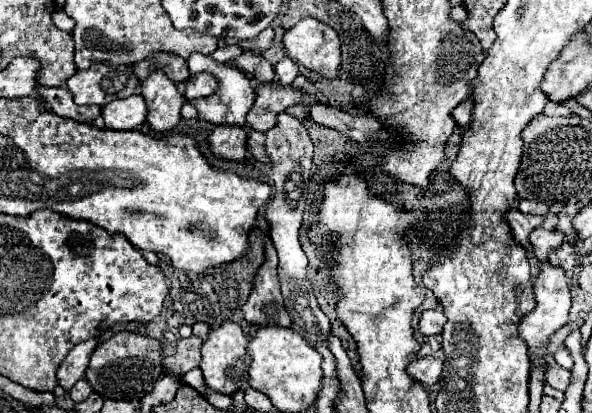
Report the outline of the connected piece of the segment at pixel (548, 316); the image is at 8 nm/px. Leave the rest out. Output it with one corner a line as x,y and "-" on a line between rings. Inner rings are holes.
542,262
538,276
532,280
532,288
534,288
536,308
532,312
528,312
528,314
522,316
518,332
526,340
526,344
530,348
530,360
532,360
532,366
534,366
534,362
540,356
546,354
544,346
548,342
548,336
568,322
568,312
570,312
572,298
570,298
570,290
568,290
568,284
566,284
564,270
560,266
552,266
550,262

